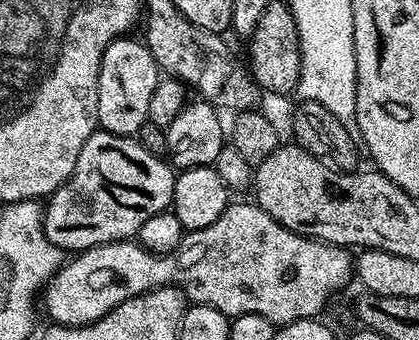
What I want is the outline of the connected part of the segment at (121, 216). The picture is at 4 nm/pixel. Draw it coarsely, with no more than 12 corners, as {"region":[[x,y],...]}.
{"region":[[96,132],[46,199],[65,252],[131,240],[176,171]]}

